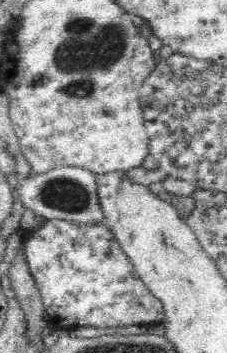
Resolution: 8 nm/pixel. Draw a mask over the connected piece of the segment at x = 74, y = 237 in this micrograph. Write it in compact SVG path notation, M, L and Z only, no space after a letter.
M64 219L47 220L43 227L35 230L27 239L25 253L31 274L35 277L38 286L48 326L54 330L77 327L113 329L113 327L142 326L165 321L163 302L153 296L151 290L137 276L133 262L125 255L114 233L103 221L80 223Z

